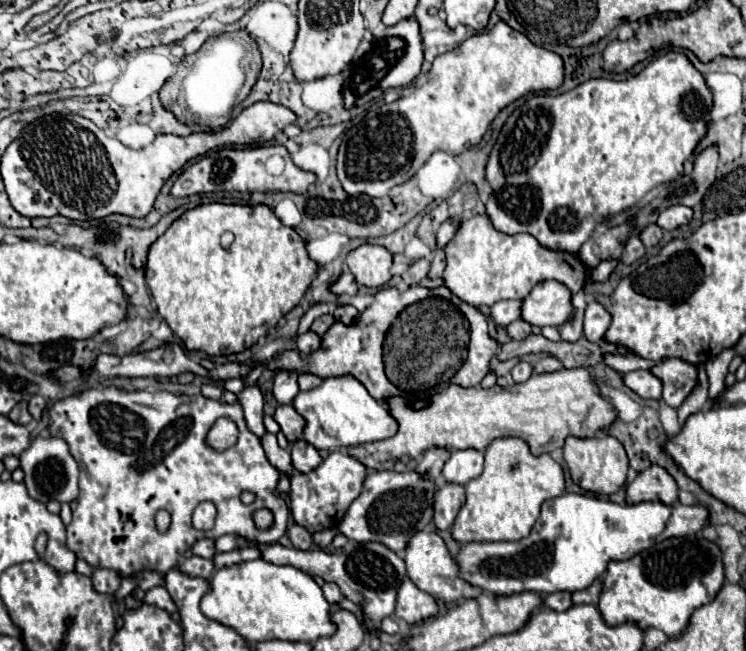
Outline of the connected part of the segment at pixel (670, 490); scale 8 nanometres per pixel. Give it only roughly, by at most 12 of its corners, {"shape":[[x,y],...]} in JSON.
{"shape":[[649,466],[627,486],[627,504],[677,502],[677,482]]}

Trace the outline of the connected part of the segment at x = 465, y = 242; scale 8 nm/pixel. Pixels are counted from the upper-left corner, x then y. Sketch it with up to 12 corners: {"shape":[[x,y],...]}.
{"shape":[[489,216],[457,222],[445,286],[463,302],[525,298],[543,280],[577,294],[587,266]]}

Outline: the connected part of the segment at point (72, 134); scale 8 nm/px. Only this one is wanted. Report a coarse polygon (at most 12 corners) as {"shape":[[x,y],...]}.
{"shape":[[257,102],[217,132],[131,150],[83,116],[49,114],[1,174],[27,218],[145,218],[161,186],[217,146],[295,122]]}

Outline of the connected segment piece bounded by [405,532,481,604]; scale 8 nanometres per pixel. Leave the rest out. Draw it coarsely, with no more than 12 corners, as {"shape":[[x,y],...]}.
{"shape":[[435,532],[405,550],[407,576],[437,602],[477,598]]}

